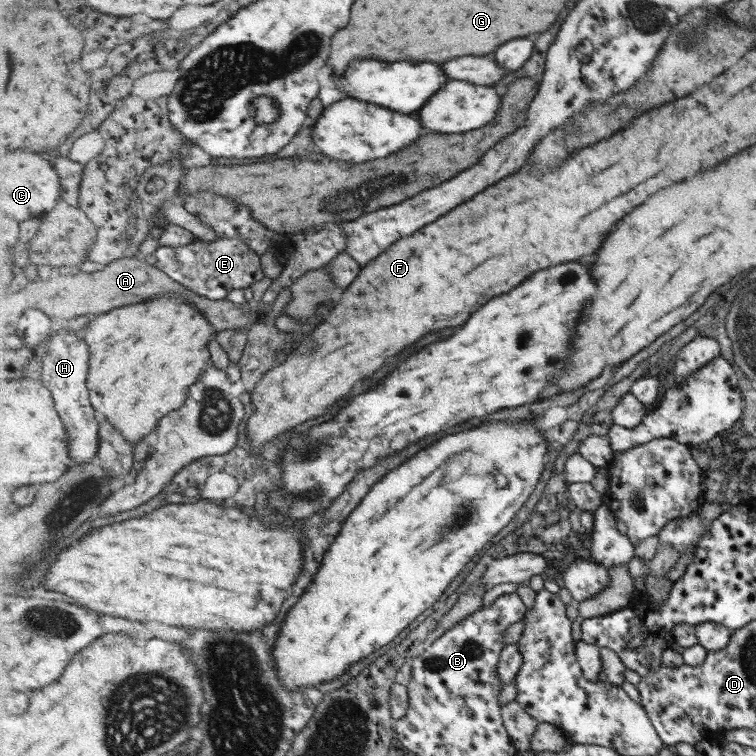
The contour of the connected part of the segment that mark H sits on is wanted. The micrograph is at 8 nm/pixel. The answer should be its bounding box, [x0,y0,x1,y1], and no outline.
[41,330,99,466]

